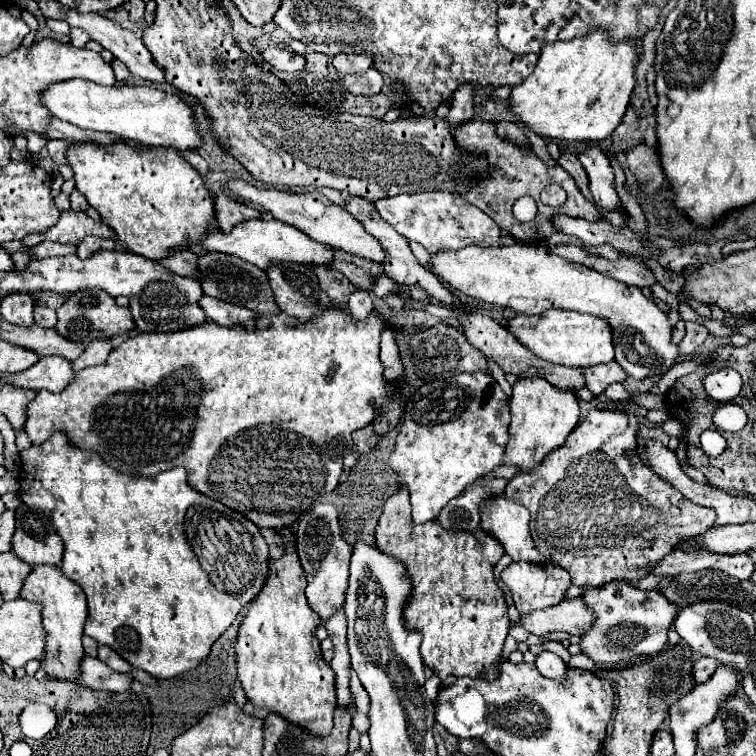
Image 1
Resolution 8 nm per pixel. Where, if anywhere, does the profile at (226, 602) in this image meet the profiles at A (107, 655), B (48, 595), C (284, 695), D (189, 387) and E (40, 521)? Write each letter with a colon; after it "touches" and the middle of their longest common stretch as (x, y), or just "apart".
A: touches (118, 654)
B: touches (84, 595)
C: touches (263, 585)
D: touches (151, 476)
E: touches (53, 527)

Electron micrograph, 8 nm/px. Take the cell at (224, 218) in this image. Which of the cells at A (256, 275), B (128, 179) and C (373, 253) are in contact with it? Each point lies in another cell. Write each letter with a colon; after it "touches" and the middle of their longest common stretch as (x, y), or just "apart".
A: apart
B: touches (216, 214)
C: touches (250, 204)

